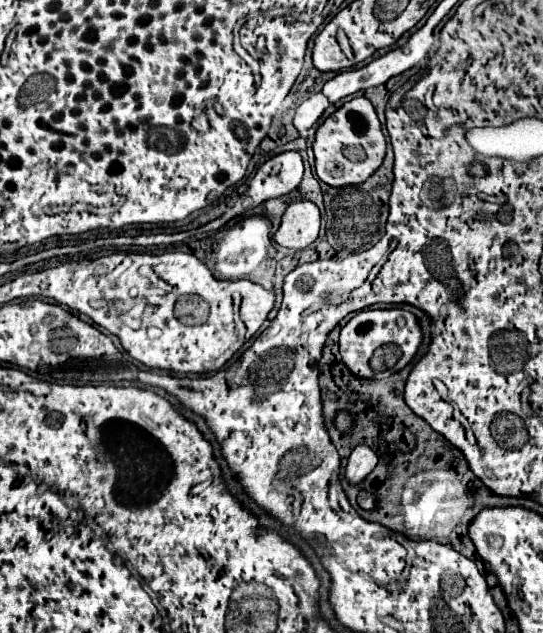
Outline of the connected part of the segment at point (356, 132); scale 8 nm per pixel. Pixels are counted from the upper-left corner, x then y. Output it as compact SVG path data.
M354 97L352 101L344 103L340 109L336 109L336 113L332 113L316 131L314 155L316 155L316 175L326 185L344 187L344 185L364 183L382 165L382 161L386 157L386 137L382 135L382 125L380 125L374 105L366 97Z

